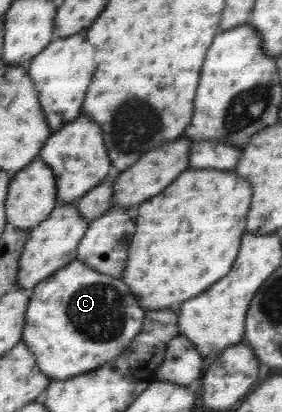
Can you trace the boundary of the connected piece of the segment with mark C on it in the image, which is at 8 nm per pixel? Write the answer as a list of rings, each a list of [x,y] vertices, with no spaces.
[[[74,259],[29,294],[22,340],[50,381],[98,370],[118,358],[140,332],[145,312],[121,278],[100,274]]]

